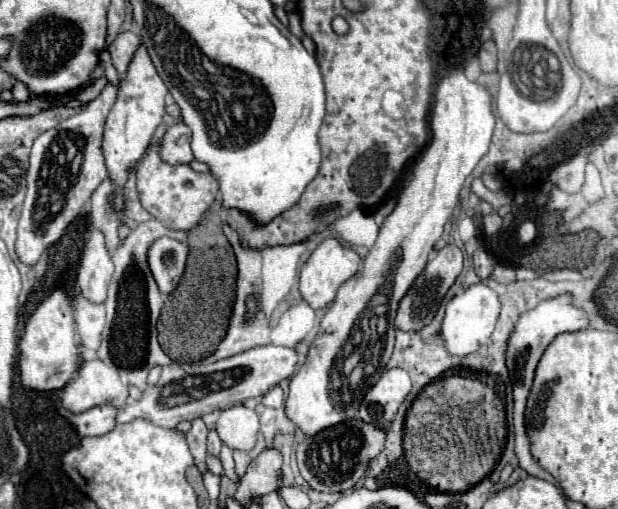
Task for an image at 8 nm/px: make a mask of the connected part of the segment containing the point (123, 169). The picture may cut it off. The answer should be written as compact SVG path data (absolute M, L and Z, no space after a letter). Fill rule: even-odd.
M141 45L139 51L135 53L125 79L121 81L119 87L119 95L117 101L107 117L105 123L105 133L103 133L103 157L105 157L105 165L107 165L107 173L109 179L113 183L113 195L111 195L111 205L115 211L123 211L127 205L127 199L123 195L129 171L137 167L137 163L141 161L145 149L151 143L151 137L155 133L155 129L159 127L163 115L165 115L165 95L167 95L167 87L161 81L157 69L153 67L147 49Z

